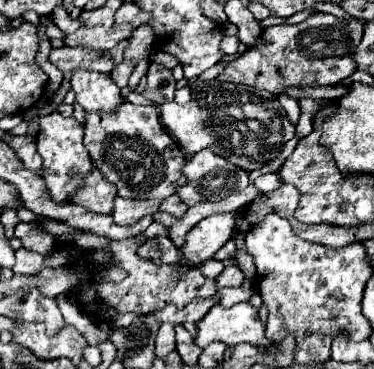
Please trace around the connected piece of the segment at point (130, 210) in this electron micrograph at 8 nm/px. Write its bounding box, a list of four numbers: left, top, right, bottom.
[112,196,160,226]

